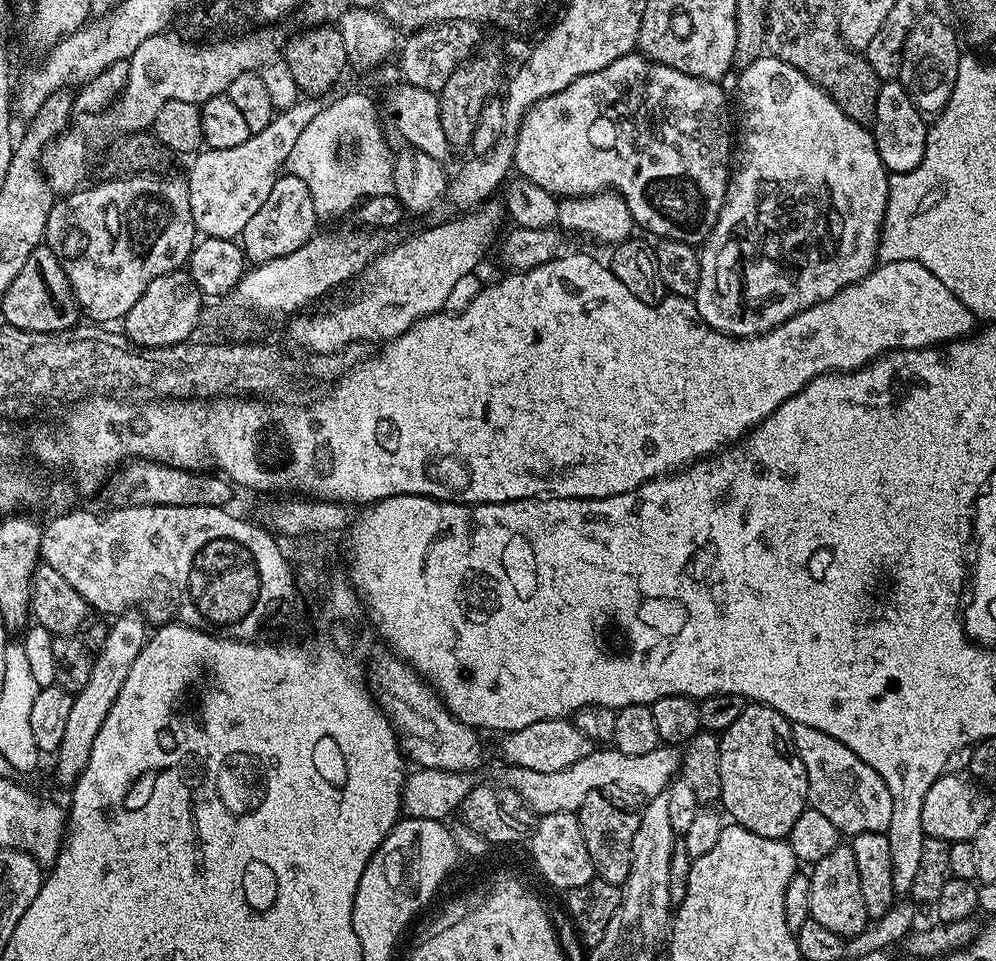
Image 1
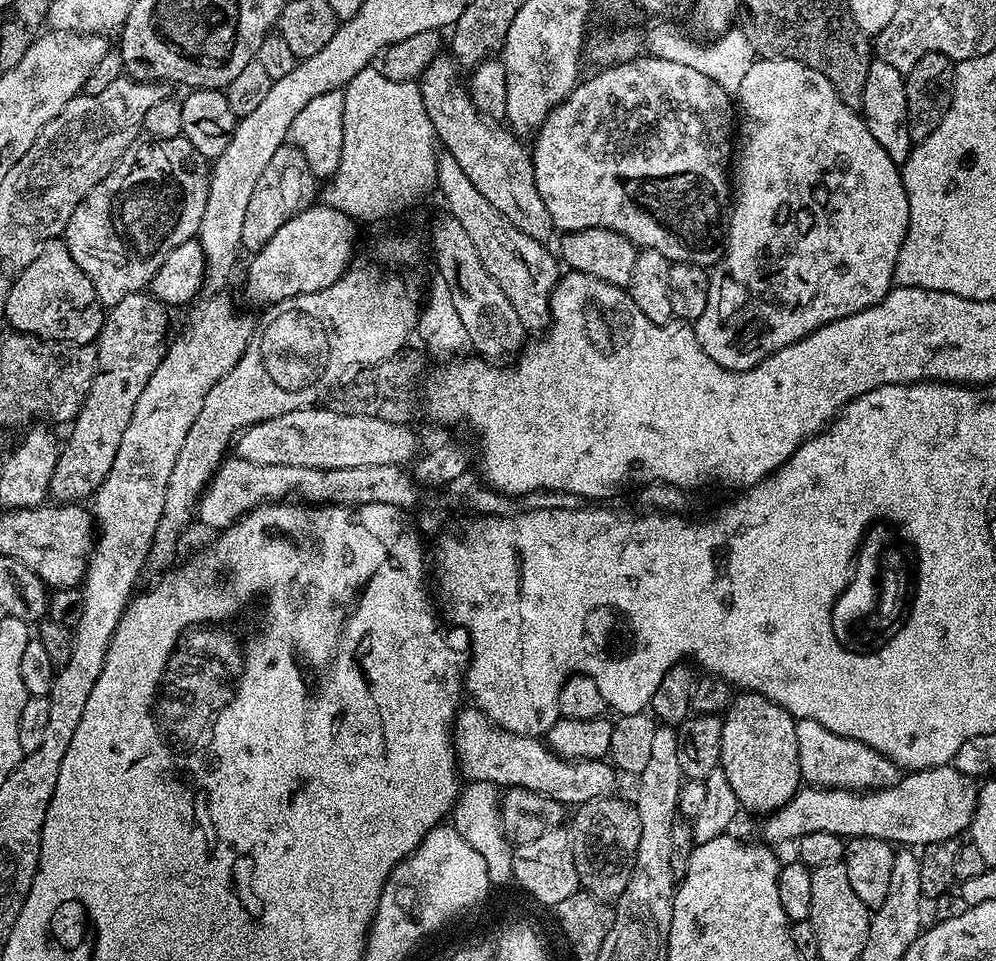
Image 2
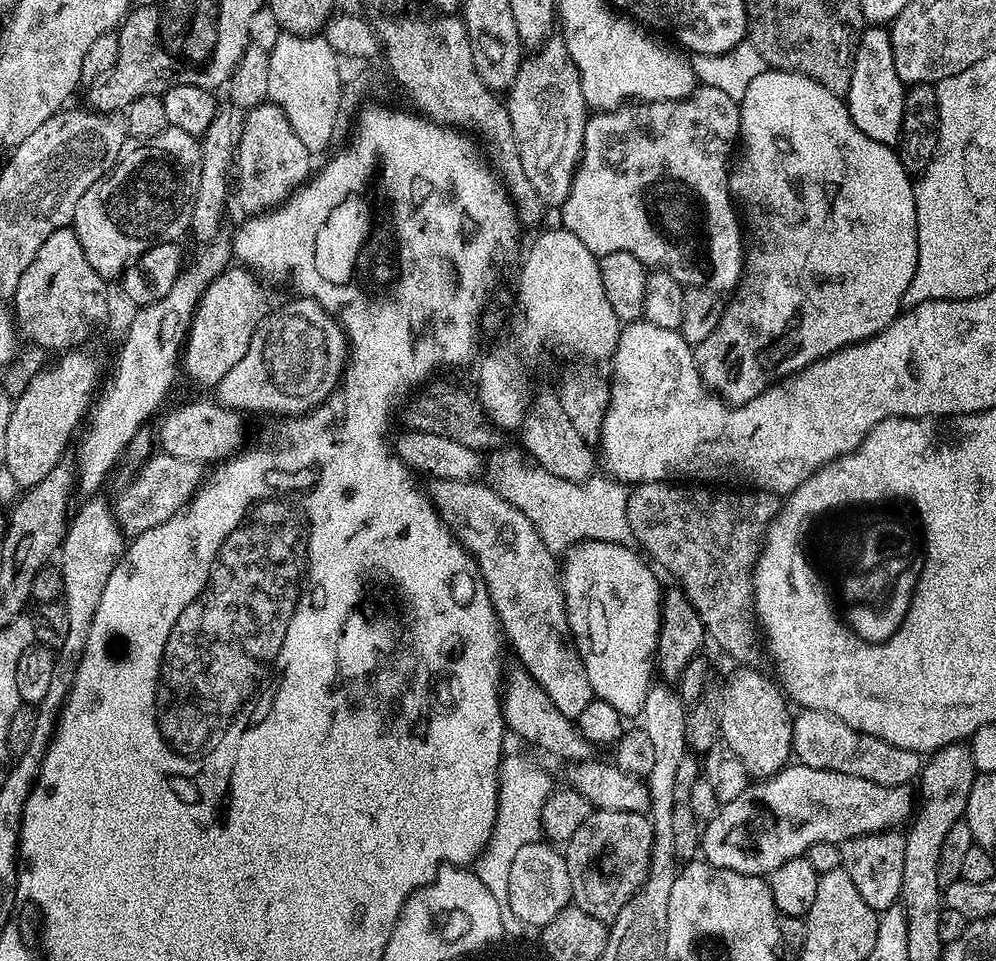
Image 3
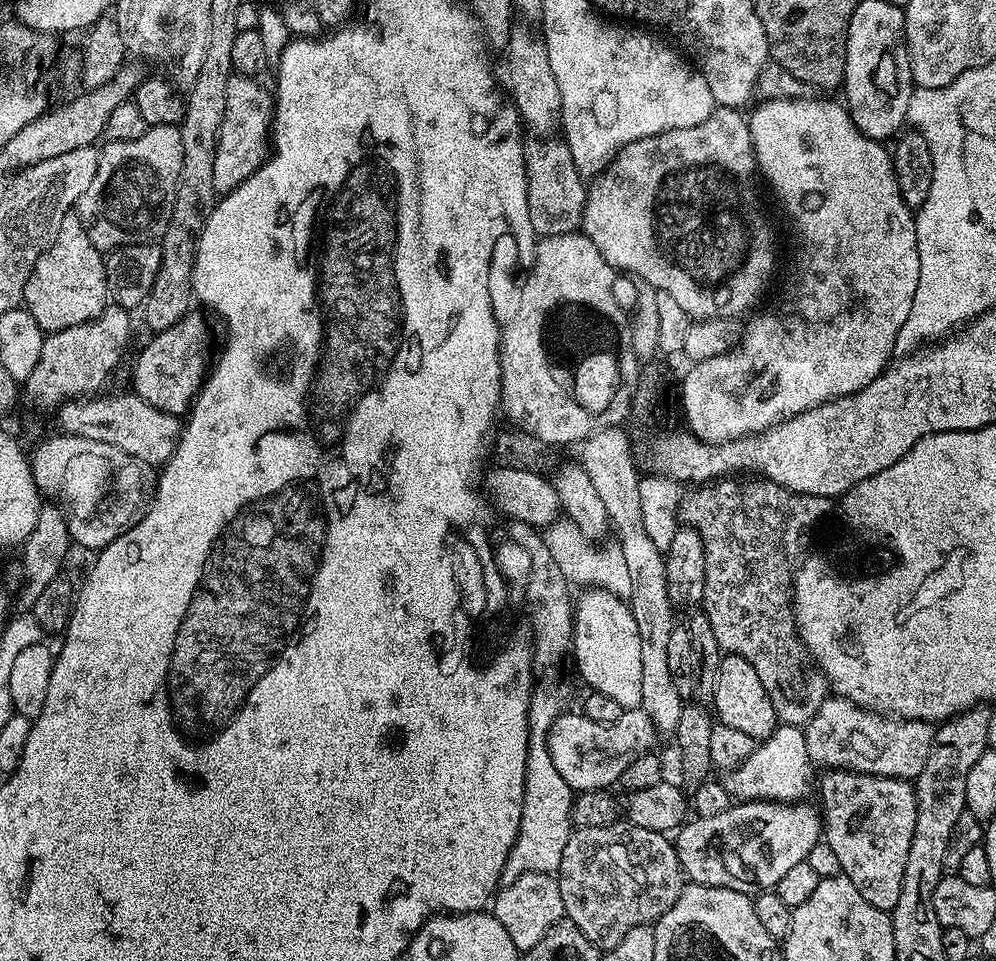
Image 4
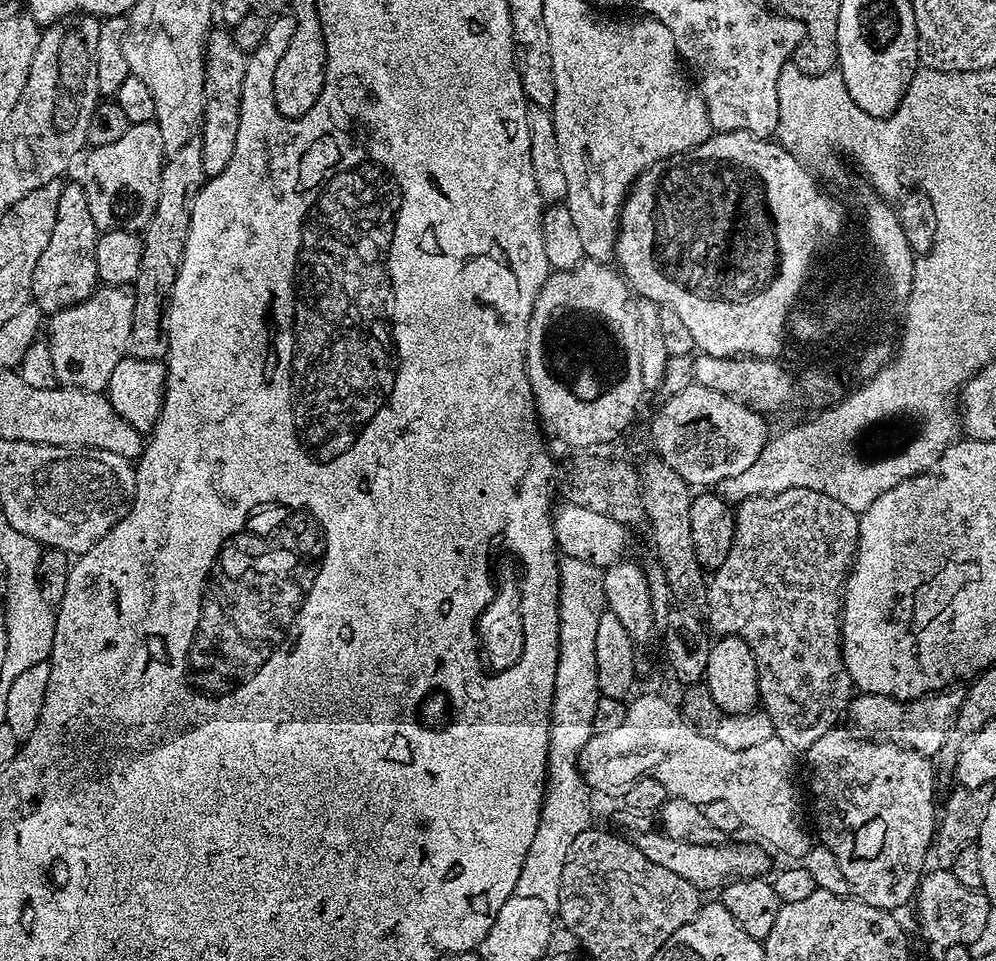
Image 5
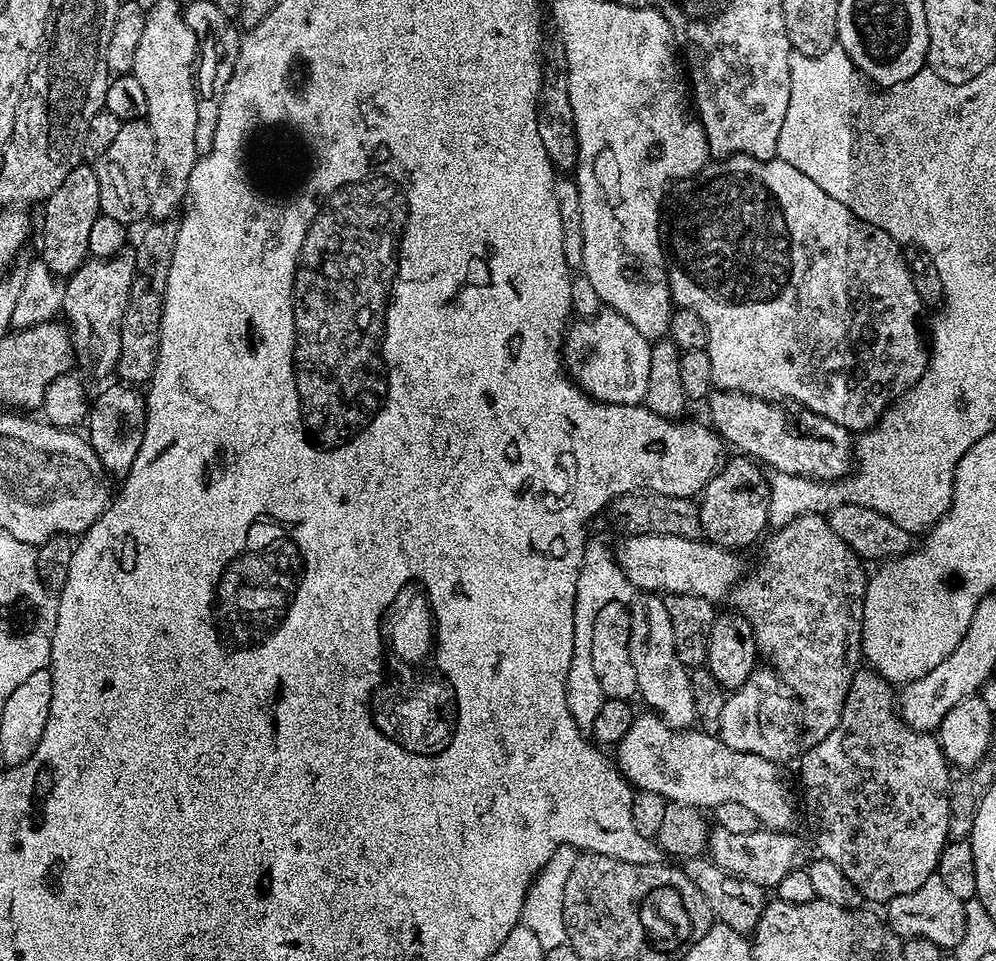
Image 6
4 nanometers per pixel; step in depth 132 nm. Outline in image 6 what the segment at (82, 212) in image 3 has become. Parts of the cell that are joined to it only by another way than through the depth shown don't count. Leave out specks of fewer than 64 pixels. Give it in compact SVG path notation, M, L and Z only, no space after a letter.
M147 119L123 121L114 142L94 162L98 178L98 194L100 195L100 211L110 218L118 218L118 222L129 226L146 212L146 174L154 162L154 134L150 130Z

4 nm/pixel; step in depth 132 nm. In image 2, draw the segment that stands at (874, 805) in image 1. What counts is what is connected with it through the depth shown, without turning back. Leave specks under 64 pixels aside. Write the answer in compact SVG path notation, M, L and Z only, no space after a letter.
M796 720L796 733L800 779L805 785L814 788L877 790L893 788L900 782L901 769L868 744L854 738L842 738L842 734L834 734L834 730L826 730L826 726L813 720Z

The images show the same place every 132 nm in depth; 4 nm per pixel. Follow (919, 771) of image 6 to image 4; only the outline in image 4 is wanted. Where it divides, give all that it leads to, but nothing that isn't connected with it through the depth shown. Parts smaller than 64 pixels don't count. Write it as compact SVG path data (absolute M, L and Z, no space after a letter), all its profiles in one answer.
M834 768L823 773L819 777L818 792L820 788L820 800L824 803L822 807L822 840L834 849L834 855L837 856L840 863L841 873L854 882L855 888L862 893L862 898L870 902L870 906L878 906L878 910L891 913L894 906L898 906L898 894L902 894L902 874L906 874L906 858L910 854L910 842L914 838L914 822L918 818L918 806L916 805L916 789L907 780L898 778L886 778L885 776L871 776L861 772L847 772L841 768Z

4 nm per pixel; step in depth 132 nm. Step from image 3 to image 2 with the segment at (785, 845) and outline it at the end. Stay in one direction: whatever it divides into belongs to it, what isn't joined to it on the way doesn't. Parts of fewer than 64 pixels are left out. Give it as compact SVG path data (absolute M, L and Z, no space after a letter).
M946 763L941 768L923 768L917 772L909 771L901 775L899 784L893 788L879 788L877 790L849 790L847 788L814 788L801 787L794 798L786 806L771 813L764 824L763 839L769 845L784 844L801 840L806 834L815 832L829 832L835 836L851 838L853 836L869 836L886 840L893 846L923 846L955 840L967 833L970 822L974 818L976 809L976 794L978 784L971 776L962 775L951 763Z

